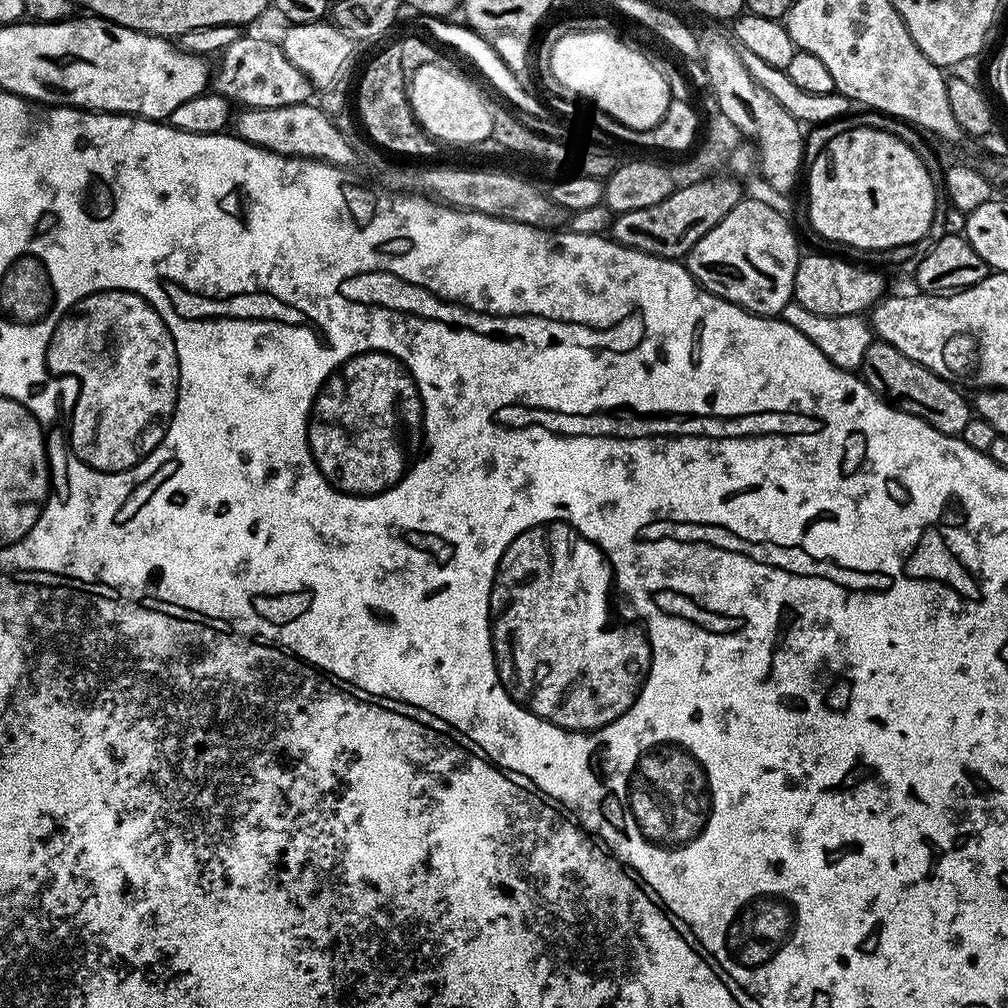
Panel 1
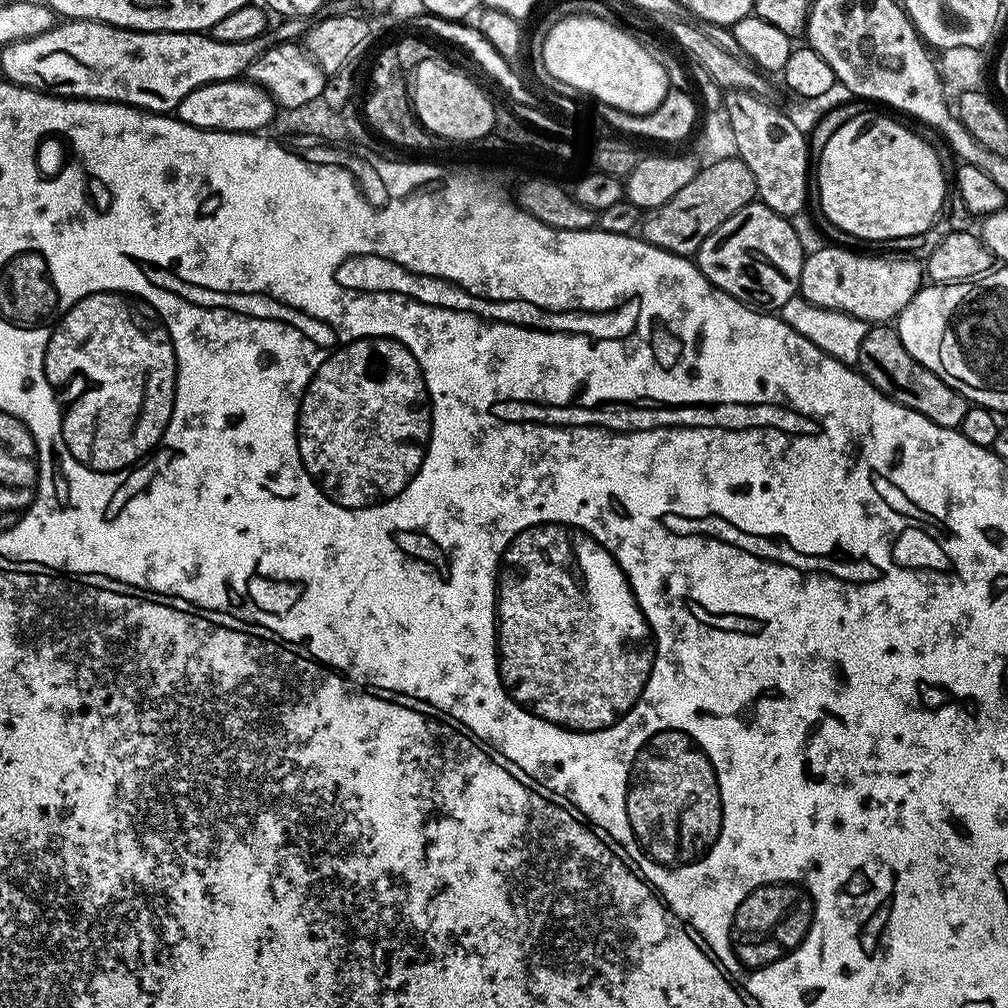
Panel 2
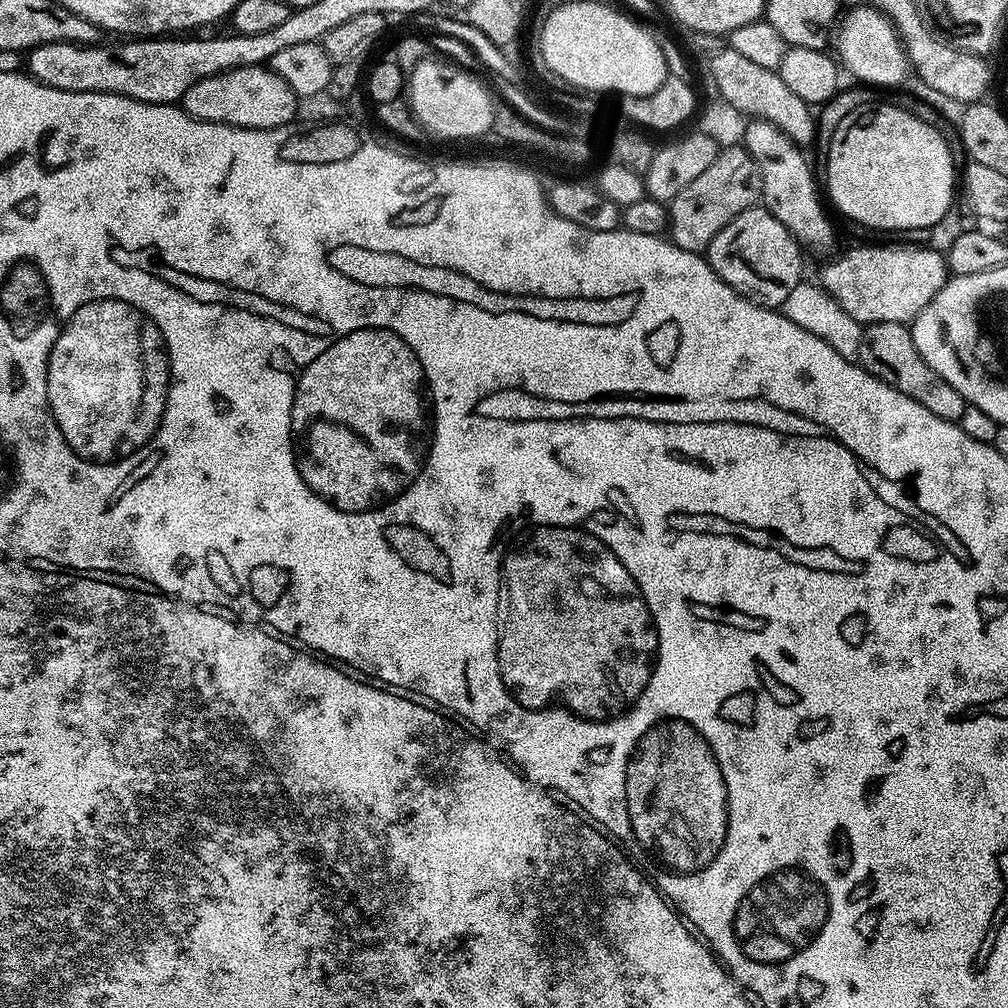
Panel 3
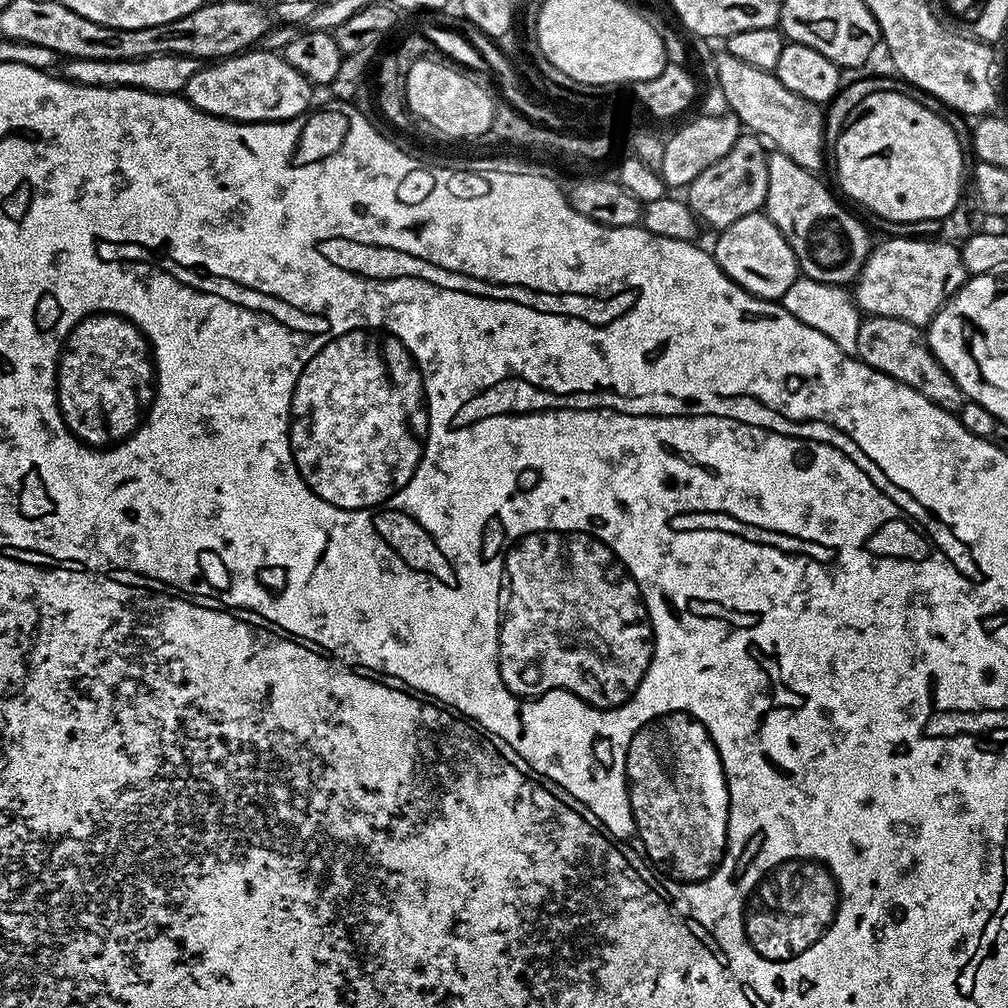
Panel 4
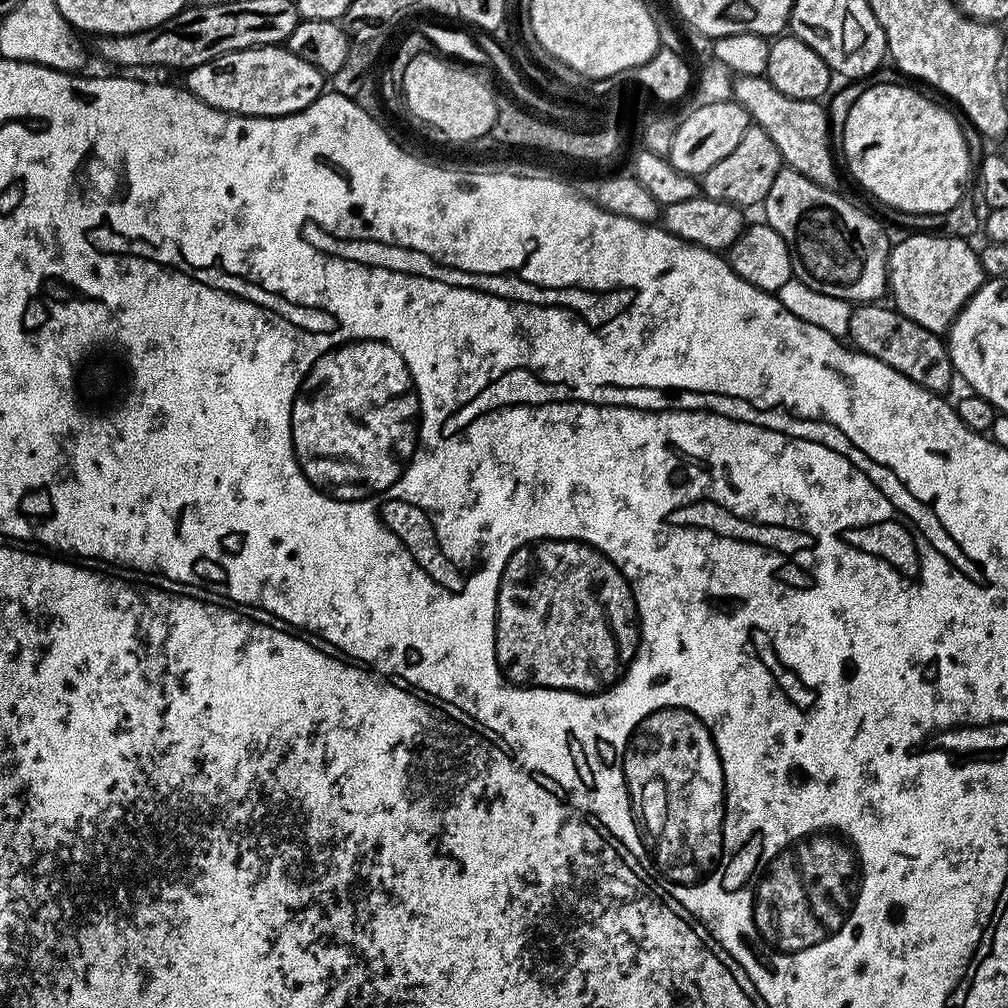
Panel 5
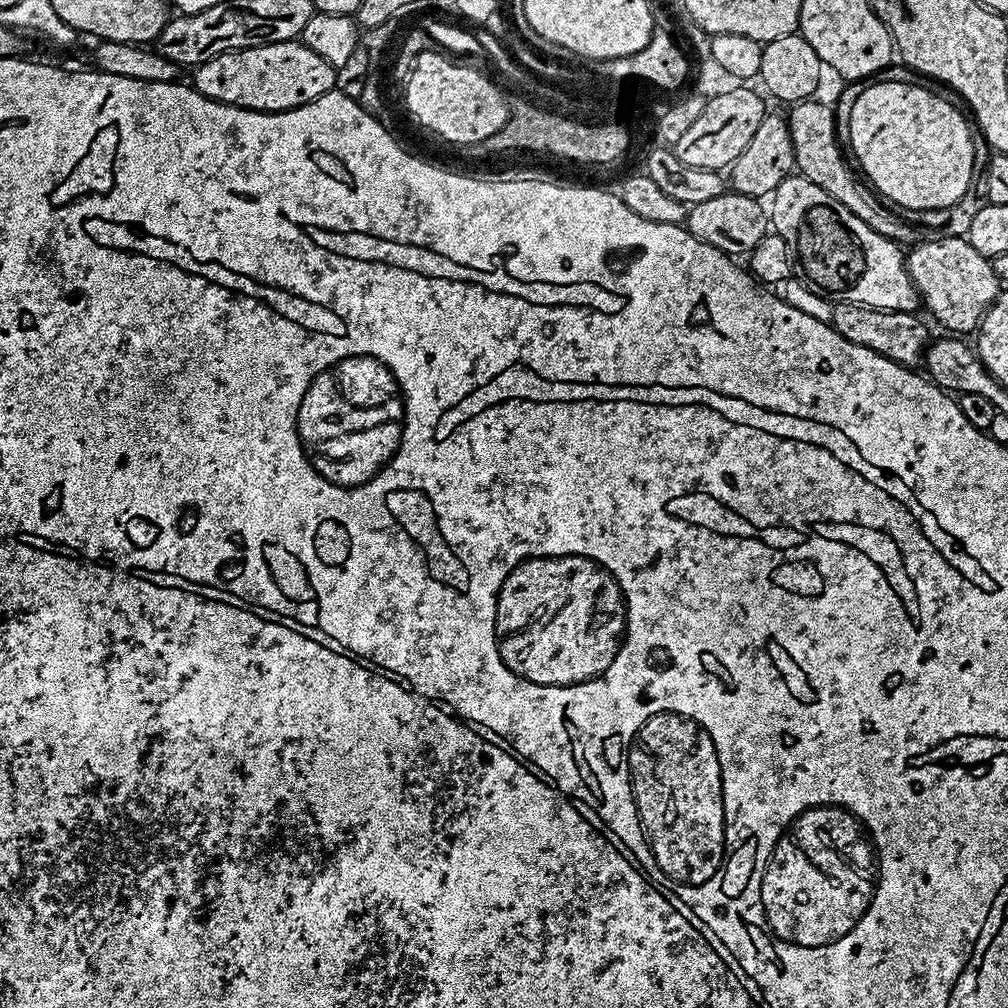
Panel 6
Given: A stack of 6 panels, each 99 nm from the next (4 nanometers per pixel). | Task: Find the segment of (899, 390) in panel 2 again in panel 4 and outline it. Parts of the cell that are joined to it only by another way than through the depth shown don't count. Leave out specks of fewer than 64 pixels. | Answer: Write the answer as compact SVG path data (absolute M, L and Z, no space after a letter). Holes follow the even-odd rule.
M865 315L858 326L858 350L855 355L866 366L886 374L903 384L909 384L918 394L930 398L934 406L953 414L959 413L966 397L954 378L938 362L930 350L925 329L902 318Z

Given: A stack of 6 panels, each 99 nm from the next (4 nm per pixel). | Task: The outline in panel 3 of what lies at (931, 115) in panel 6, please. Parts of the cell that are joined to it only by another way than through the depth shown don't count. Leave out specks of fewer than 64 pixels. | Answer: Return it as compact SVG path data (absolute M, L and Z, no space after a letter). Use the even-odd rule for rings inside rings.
M892 102L892 104L880 104L877 103L875 106L869 107L867 110L861 110L857 113L851 112L850 114L846 114L846 118L842 118L842 122L839 126L836 127L834 130L834 134L832 135L832 139L827 141L826 148L828 148L828 192L826 188L826 196L827 199L830 201L832 199L831 207L835 209L837 208L838 211L841 212L844 216L849 216L852 220L857 220L860 224L865 224L868 228L877 228L880 232L908 232L911 230L911 228L932 228L935 226L935 224L939 225L941 221L943 221L944 217L949 215L953 211L952 208L952 191L957 191L958 188L958 168L955 168L954 165L952 165L952 152L950 149L948 149L948 144L946 141L944 141L944 135L945 133L941 131L941 129L935 128L934 126L930 126L926 122L922 122L922 118L918 118L913 112L907 112L905 108L901 108L899 103Z

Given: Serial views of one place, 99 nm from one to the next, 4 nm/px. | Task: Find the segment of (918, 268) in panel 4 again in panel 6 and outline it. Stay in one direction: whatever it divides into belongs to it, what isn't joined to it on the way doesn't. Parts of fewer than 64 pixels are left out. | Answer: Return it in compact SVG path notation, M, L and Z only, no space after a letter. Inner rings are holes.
M945 236L943 238L928 238L925 244L917 243L915 247L909 251L906 256L908 273L914 282L916 291L919 292L923 307L928 307L928 312L941 324L944 328L949 328L949 333L964 334L960 332L969 332L969 334L977 331L978 325L984 318L984 313L996 303L996 299L1000 297L1002 291L1002 281L998 273L994 270L991 259L982 254L978 254L978 250L974 250L974 246L967 238L958 236Z

